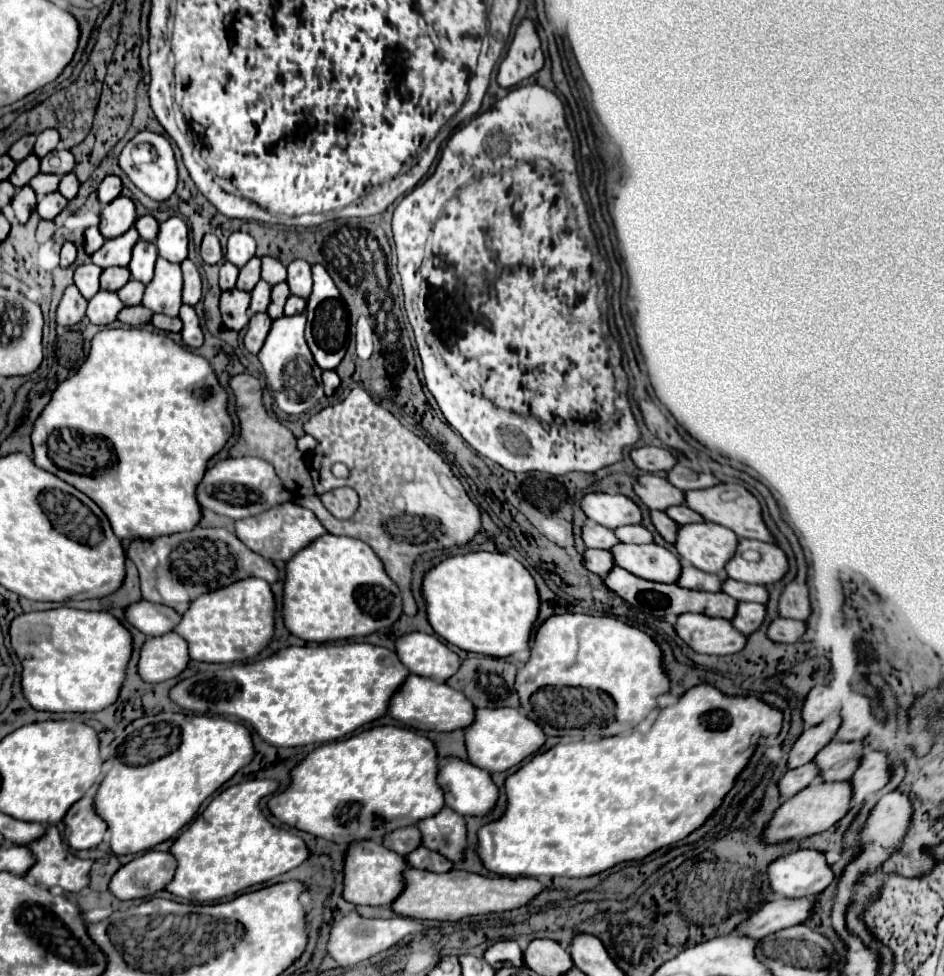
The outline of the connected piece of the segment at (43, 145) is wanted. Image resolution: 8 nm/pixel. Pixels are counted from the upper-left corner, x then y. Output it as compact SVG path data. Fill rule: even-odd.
M44 129L44 131L40 131L40 133L36 135L34 153L36 153L38 157L44 157L46 153L50 153L50 151L56 147L58 139L60 139L60 135L58 135L56 129Z

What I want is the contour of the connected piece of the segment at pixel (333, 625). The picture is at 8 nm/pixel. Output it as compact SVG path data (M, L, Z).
M322 535L286 563L282 621L286 629L314 643L364 637L390 627L402 613L398 587L384 575L374 551L352 537Z

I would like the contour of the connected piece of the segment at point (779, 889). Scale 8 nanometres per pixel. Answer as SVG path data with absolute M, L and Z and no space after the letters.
M796 851L772 861L766 869L770 891L778 897L800 899L822 893L834 879L830 865L818 851Z

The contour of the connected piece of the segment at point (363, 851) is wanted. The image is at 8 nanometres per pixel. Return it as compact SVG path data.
M362 839L348 847L344 855L344 891L342 897L352 905L382 905L388 907L402 891L402 873L406 869L404 857L388 851L384 845Z

